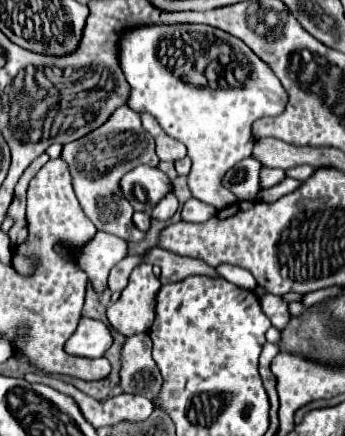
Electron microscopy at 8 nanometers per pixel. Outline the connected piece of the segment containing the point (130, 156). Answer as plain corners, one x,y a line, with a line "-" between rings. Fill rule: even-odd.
127,105
117,107
105,125
65,145
65,161
69,163
69,169
73,175
73,187
75,187
77,199
81,201
81,207
85,215
93,221
93,225
99,231
111,233
125,241
141,241
145,233
141,233
133,225
131,221
133,207
121,195
121,189
119,189
119,179
127,171
135,169
139,163
147,163
151,167
157,167
159,163
153,137
143,129
139,113
131,111

